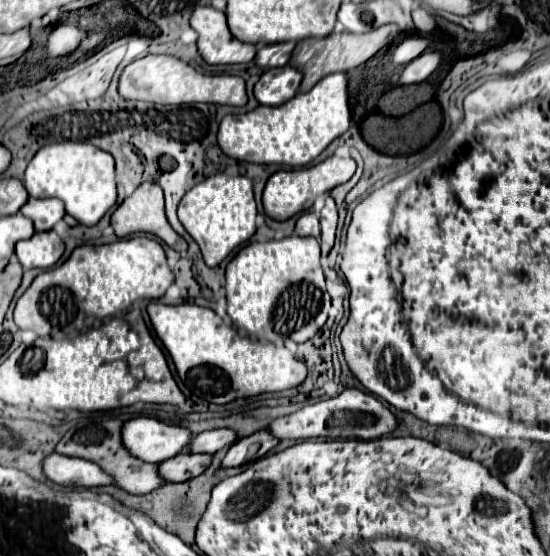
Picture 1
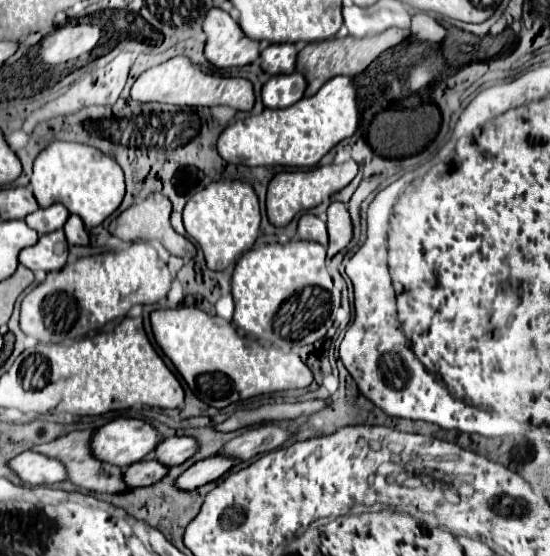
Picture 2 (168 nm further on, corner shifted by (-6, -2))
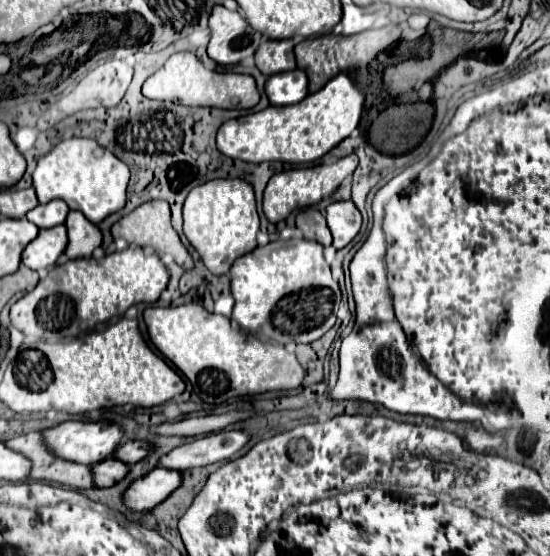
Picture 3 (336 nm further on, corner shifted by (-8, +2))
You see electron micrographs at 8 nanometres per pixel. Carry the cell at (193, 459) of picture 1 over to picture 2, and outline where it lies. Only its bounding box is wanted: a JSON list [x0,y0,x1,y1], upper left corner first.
[123,459,167,489]

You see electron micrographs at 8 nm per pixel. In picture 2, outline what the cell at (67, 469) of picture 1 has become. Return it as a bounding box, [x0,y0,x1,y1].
[7,451,65,485]

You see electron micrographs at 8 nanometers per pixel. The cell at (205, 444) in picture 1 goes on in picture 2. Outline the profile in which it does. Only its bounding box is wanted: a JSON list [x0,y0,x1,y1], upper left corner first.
[149,437,197,465]

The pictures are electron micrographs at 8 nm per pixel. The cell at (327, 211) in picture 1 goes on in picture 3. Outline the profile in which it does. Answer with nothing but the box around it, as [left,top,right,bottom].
[327,201,361,249]

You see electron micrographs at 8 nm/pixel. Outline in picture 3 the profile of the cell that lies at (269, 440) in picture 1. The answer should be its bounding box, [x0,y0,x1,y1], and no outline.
[125,469,183,511]

